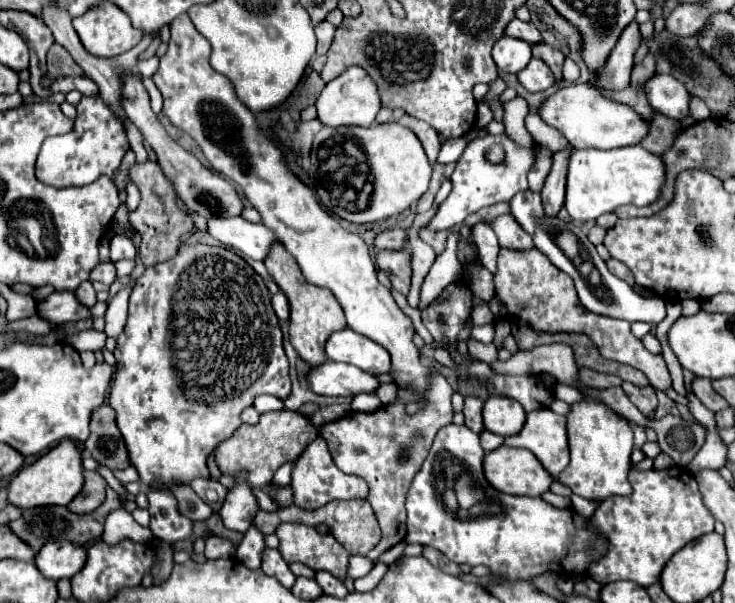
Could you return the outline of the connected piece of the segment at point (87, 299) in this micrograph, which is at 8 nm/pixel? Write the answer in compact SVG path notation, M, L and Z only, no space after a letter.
M84 281L76 291L74 291L74 295L76 295L76 299L84 305L84 307L94 307L94 303L96 303L96 291L94 291L94 287L92 287L92 283L90 281Z

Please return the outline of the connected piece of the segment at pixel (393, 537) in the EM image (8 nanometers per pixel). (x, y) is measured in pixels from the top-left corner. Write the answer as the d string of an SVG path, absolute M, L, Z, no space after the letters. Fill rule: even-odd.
M436 373L436 377L432 377L432 389L428 389L428 393L414 395L408 393L408 389L398 389L398 401L392 405L382 405L374 413L350 411L338 421L320 427L320 433L328 443L334 463L342 471L362 477L370 487L366 501L372 505L378 525L382 529L380 543L368 553L370 559L378 559L386 549L394 547L406 537L406 509L404 509L406 493L412 483L412 477L418 473L420 465L424 463L424 457L428 455L428 449L432 447L434 435L438 433L440 427L452 421L454 413L450 405L452 393L454 391L448 385L448 381ZM422 397L428 399L428 405L416 415L406 415L404 405L408 401L418 401Z

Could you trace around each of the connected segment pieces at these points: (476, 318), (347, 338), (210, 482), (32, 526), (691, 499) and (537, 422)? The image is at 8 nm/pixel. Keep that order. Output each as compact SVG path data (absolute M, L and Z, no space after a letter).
M480 303L480 305L474 305L472 307L470 319L472 319L472 325L474 327L480 327L480 325L486 325L486 323L494 323L496 321L496 315L490 311L490 305L488 303Z
M350 327L332 333L324 351L328 359L356 365L372 375L388 373L390 369L390 353L372 339L356 335Z
M194 479L194 481L190 481L190 487L212 509L220 509L220 505L226 497L226 487L214 479Z
M108 489L106 501L94 509L88 515L74 515L68 511L68 507L58 507L58 505L44 505L44 507L36 507L36 509L24 509L22 517L8 523L8 527L32 549L42 549L42 545L46 545L48 541L70 541L76 545L84 545L88 541L94 541L100 537L100 533L104 531L104 519L108 517L110 511L120 509L120 497L114 489Z
M670 467L664 471L646 471L628 475L632 495L608 497L600 503L590 523L610 541L608 555L600 559L588 575L606 585L612 581L634 581L640 587L650 587L658 581L666 561L686 543L714 531L714 517L702 503L698 483L686 467Z
M538 409L526 413L526 423L522 431L504 437L504 445L532 451L554 479L558 479L558 473L562 473L570 461L566 419L552 409Z

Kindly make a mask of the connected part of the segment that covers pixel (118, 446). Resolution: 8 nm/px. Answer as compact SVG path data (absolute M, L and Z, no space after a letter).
M102 405L92 413L90 437L86 439L84 449L88 449L98 463L110 467L112 471L130 465L128 449L116 425L116 413L110 405Z

